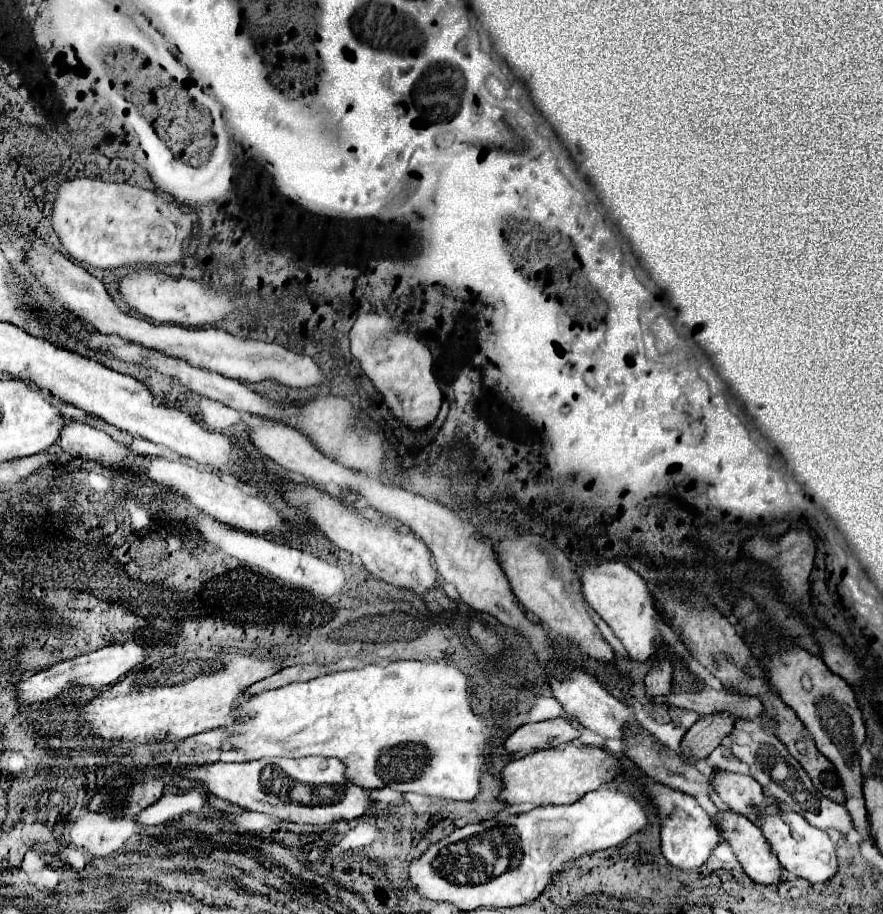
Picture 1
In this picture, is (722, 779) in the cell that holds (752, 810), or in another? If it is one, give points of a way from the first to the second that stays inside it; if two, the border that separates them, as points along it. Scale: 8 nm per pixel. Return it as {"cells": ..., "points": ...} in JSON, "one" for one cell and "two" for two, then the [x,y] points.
{"cells":"one","points":[[747,811],[726,797]]}

